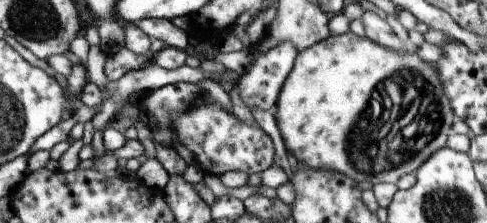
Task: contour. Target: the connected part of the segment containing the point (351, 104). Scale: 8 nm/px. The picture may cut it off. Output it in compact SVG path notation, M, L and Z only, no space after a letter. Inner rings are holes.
M351 31L341 36L329 35L329 38L326 38L323 42L318 42L298 53L293 68L291 68L289 76L285 78L285 82L283 82L280 89L281 92L278 94L272 113L285 144L285 150L289 150L295 156L298 164L309 168L309 170L340 172L345 176L349 176L357 184L365 181L373 185L375 183L396 184L397 180L404 174L414 174L434 152L446 146L447 139L453 134L452 125L457 120L455 113L449 106L449 100L445 96L445 90L441 86L439 74L437 74L434 66L429 66L427 62L423 62L411 49L407 52L395 52L395 50L389 50L385 46L379 46L379 44L371 42L367 37L357 36ZM385 98L389 98L393 104L385 104Z

